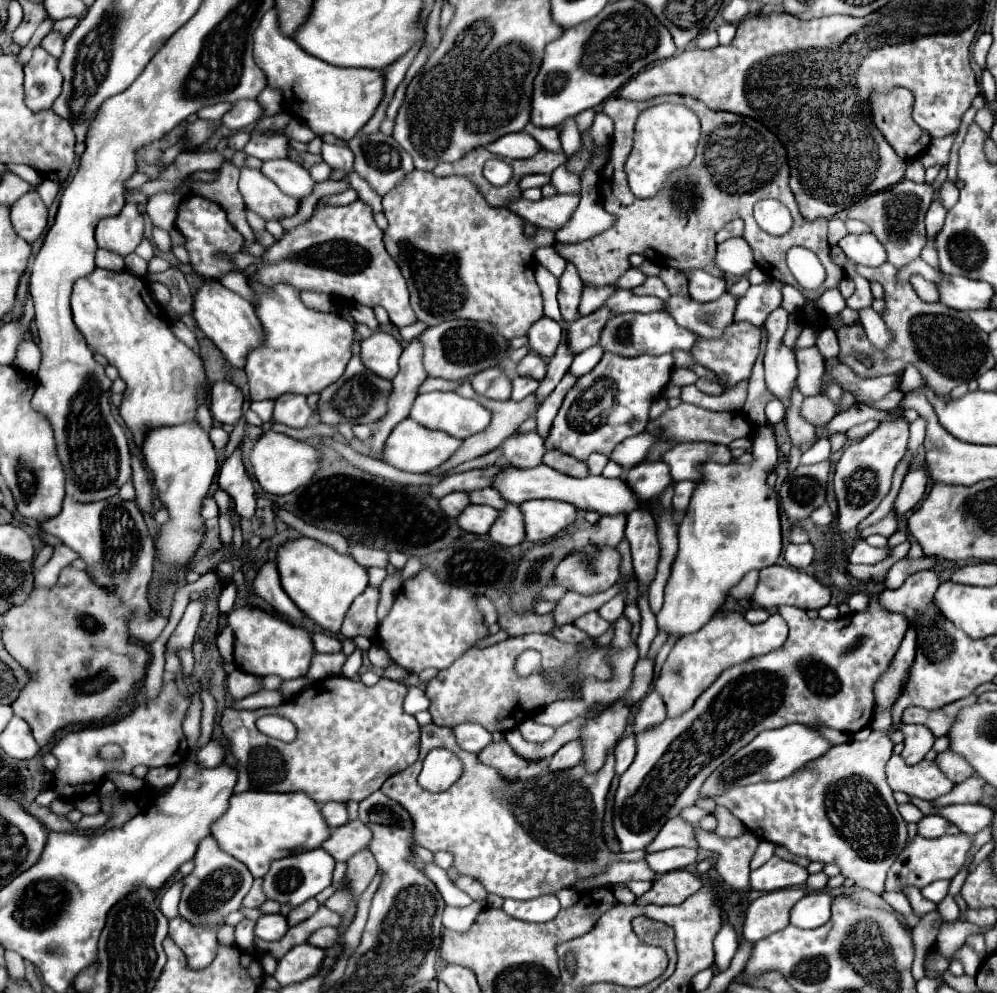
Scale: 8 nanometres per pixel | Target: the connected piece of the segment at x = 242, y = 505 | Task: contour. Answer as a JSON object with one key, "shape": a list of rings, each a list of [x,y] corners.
{"shape":[[[234,451],[218,473],[218,485],[224,489],[236,503],[236,511],[242,519],[250,519],[256,513],[256,499],[254,499],[254,485],[244,469],[240,451]]]}

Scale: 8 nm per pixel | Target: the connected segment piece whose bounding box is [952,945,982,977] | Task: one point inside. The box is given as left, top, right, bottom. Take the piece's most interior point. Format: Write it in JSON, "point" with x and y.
{"point":[966,955]}

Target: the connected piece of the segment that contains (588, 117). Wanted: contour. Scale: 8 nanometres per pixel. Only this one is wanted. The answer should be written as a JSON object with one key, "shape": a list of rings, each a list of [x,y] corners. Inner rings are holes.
{"shape":[[[588,109],[588,111],[582,111],[580,115],[576,115],[576,117],[574,117],[574,121],[576,121],[576,125],[578,125],[580,133],[584,133],[584,131],[588,131],[588,127],[592,127],[594,115],[596,115],[596,111],[594,111],[594,109]]]}

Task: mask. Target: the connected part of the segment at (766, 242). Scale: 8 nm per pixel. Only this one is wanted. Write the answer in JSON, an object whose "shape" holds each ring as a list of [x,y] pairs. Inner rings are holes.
{"shape":[[[658,95],[648,101],[628,101],[620,97],[608,97],[604,101],[602,111],[614,121],[614,139],[610,145],[610,159],[602,171],[600,191],[604,195],[604,209],[616,217],[616,223],[608,231],[592,239],[554,245],[556,253],[578,269],[578,275],[584,283],[592,287],[614,285],[616,279],[620,279],[620,275],[624,275],[624,271],[632,267],[630,265],[632,253],[640,253],[660,267],[674,267],[684,275],[688,275],[694,269],[702,269],[714,277],[722,277],[723,272],[714,262],[717,246],[716,231],[722,229],[728,221],[738,217],[744,221],[743,238],[751,249],[754,249],[754,259],[758,267],[766,273],[776,271],[776,275],[772,277],[782,279],[788,285],[796,285],[796,281],[786,267],[786,251],[794,245],[800,245],[806,249],[812,249],[818,255],[818,259],[826,269],[826,281],[820,289],[812,293],[804,293],[806,305],[800,309],[800,317],[804,325],[824,327],[824,315],[816,307],[816,301],[824,293],[824,287],[840,285],[840,281],[844,279],[844,269],[830,259],[830,243],[826,239],[828,221],[826,219],[806,221],[798,213],[794,195],[788,187],[788,175],[790,175],[788,155],[784,155],[784,145],[770,129],[766,129],[762,123],[750,117],[712,111],[704,103],[688,95]],[[658,103],[682,103],[692,111],[696,111],[702,123],[702,135],[696,149],[696,157],[690,163],[690,167],[686,167],[686,171],[682,169],[672,173],[666,181],[666,187],[656,197],[638,199],[632,195],[628,187],[624,164],[633,147],[634,123],[638,113]],[[726,193],[738,193],[738,195],[726,195]],[[768,197],[780,199],[782,203],[786,203],[786,207],[794,217],[792,229],[780,237],[760,229],[752,217],[754,203]],[[736,203],[738,203],[738,213],[736,213]]]}

